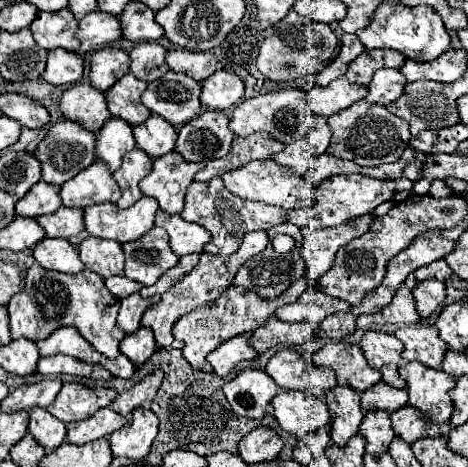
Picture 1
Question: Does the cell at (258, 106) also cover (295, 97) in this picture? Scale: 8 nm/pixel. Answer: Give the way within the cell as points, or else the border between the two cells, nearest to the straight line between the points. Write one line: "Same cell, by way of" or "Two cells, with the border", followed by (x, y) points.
Same cell, by way of (275, 99)

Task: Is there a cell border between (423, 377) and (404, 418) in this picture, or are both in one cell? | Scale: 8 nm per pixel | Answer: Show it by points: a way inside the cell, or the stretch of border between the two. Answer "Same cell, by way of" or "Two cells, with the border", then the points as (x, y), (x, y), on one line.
Two cells, with the border (408, 404), (412, 408), (418, 409), (421, 415), (427, 416), (432, 422), (435, 421), (438, 424), (449, 422)

